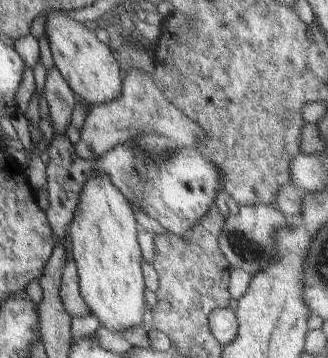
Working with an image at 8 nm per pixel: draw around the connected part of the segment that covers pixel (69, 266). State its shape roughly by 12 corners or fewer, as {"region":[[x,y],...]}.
{"region":[[69,257],[59,283],[59,300],[71,318],[90,315]]}

